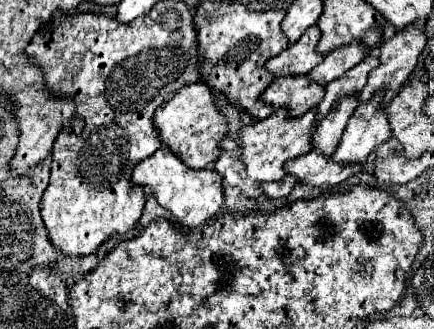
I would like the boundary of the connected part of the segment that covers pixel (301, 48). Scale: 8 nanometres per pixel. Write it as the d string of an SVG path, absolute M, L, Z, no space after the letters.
M313 25L309 27L299 41L291 43L281 55L273 57L271 61L279 65L279 69L273 65L275 69L275 75L281 77L281 75L305 75L309 73L315 65L319 65L323 61L325 55L321 55L315 45L319 43L319 27Z

